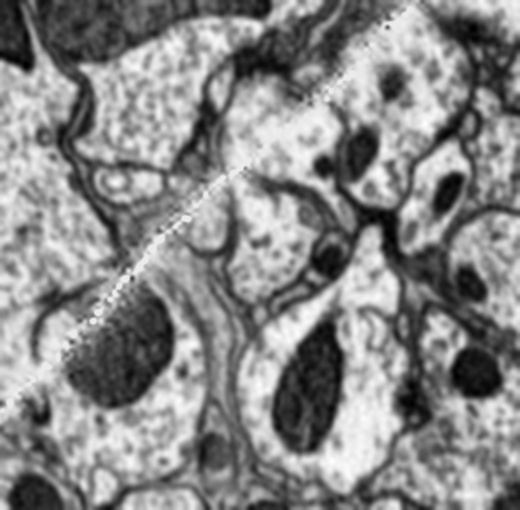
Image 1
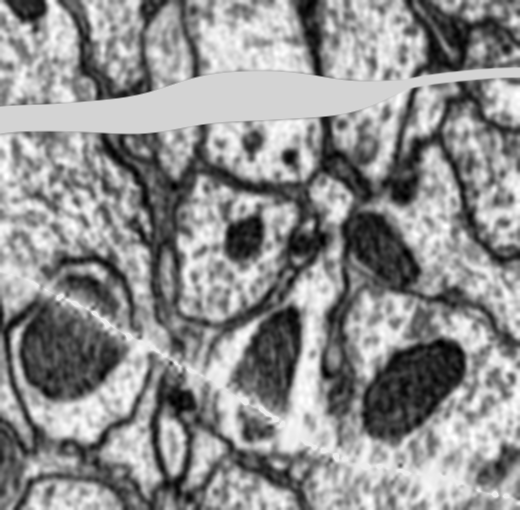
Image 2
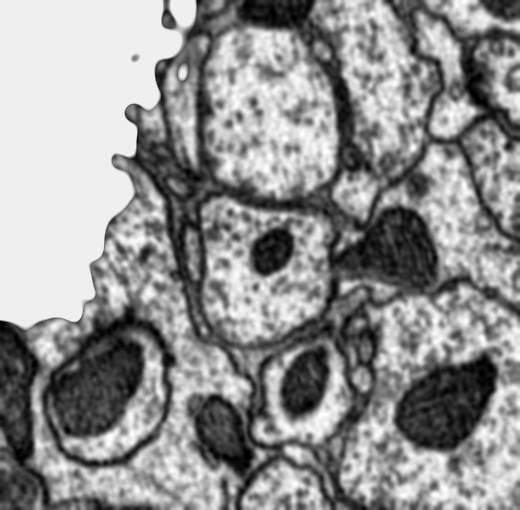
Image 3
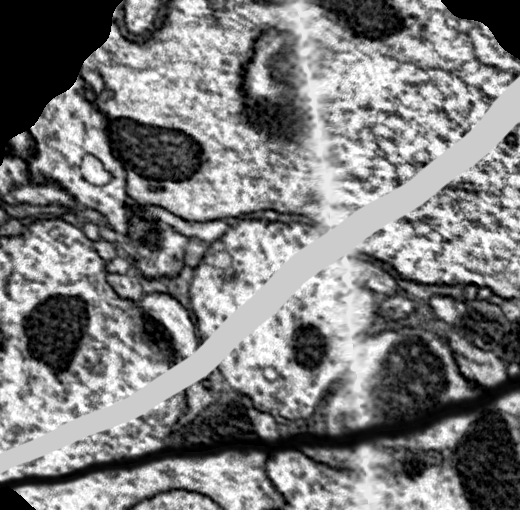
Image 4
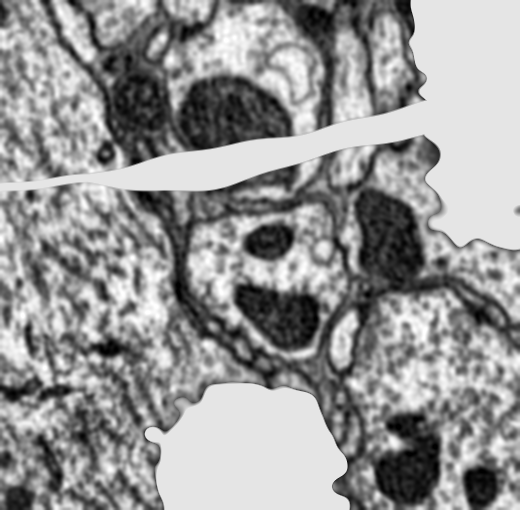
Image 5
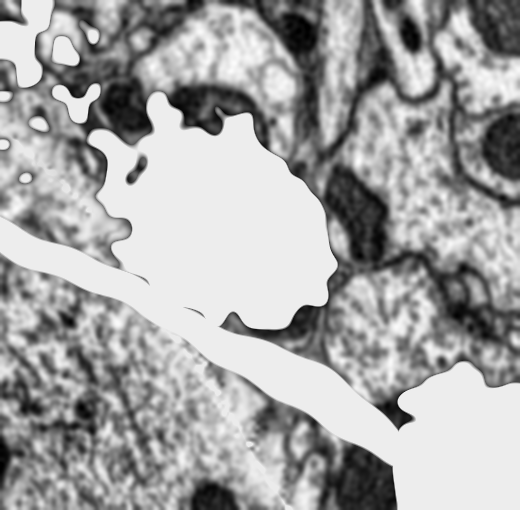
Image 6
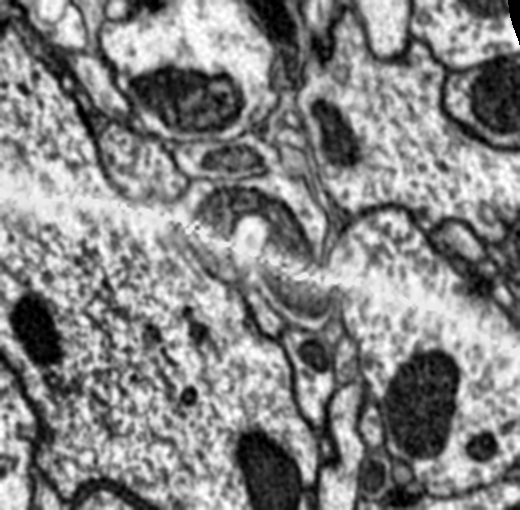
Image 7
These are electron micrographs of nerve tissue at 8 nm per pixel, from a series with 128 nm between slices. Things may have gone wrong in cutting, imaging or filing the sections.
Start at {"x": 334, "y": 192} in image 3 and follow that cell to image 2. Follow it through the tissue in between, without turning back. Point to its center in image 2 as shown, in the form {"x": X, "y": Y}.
{"x": 267, "y": 388}

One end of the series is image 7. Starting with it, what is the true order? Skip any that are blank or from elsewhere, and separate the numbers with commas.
7, 6, 5, 4, 3, 2, 1

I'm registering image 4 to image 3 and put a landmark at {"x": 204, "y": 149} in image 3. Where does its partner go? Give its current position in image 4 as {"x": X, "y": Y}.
{"x": 419, "y": 346}

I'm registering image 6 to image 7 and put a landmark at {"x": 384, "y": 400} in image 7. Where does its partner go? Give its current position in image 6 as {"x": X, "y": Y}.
{"x": 336, "y": 469}

